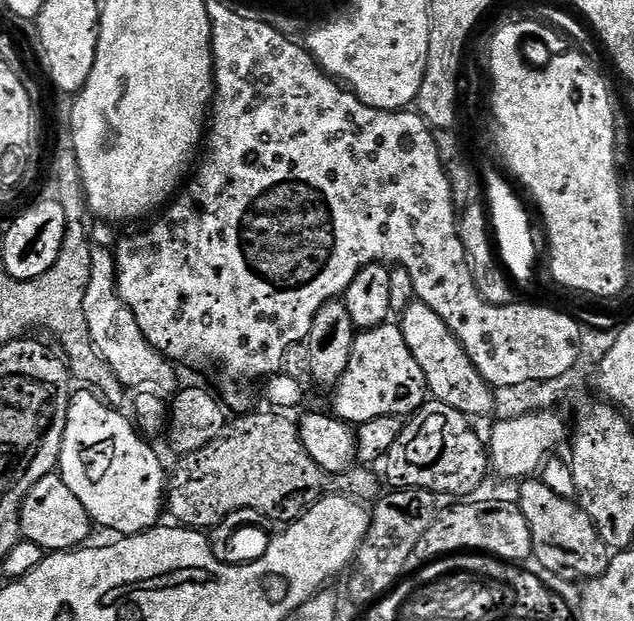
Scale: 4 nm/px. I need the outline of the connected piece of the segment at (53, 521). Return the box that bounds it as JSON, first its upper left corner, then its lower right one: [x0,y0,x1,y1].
[21,473,95,553]

